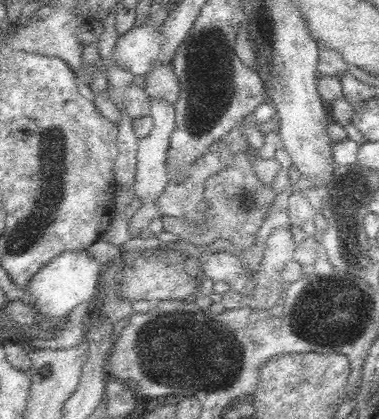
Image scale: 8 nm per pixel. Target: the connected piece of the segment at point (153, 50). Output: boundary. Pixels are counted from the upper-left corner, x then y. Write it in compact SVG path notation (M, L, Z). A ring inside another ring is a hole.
M139 23L118 37L111 57L118 68L128 70L135 77L144 77L158 62L160 45L159 26Z

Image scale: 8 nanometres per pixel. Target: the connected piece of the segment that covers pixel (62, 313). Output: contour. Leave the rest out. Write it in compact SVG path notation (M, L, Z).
M87 249L81 251L65 250L62 254L54 257L31 279L28 286L34 294L34 304L39 315L55 318L62 322L76 306L82 306L84 303L97 299L101 292L102 281L99 278L103 269L105 266L90 256Z

